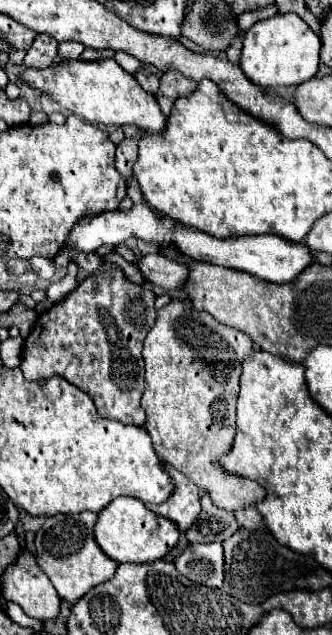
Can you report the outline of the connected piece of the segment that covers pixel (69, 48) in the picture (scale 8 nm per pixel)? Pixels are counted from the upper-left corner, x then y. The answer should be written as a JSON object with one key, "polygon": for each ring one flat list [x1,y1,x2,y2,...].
{"polygon":[[59,43,59,55,63,59,77,59,83,53,81,43]]}

